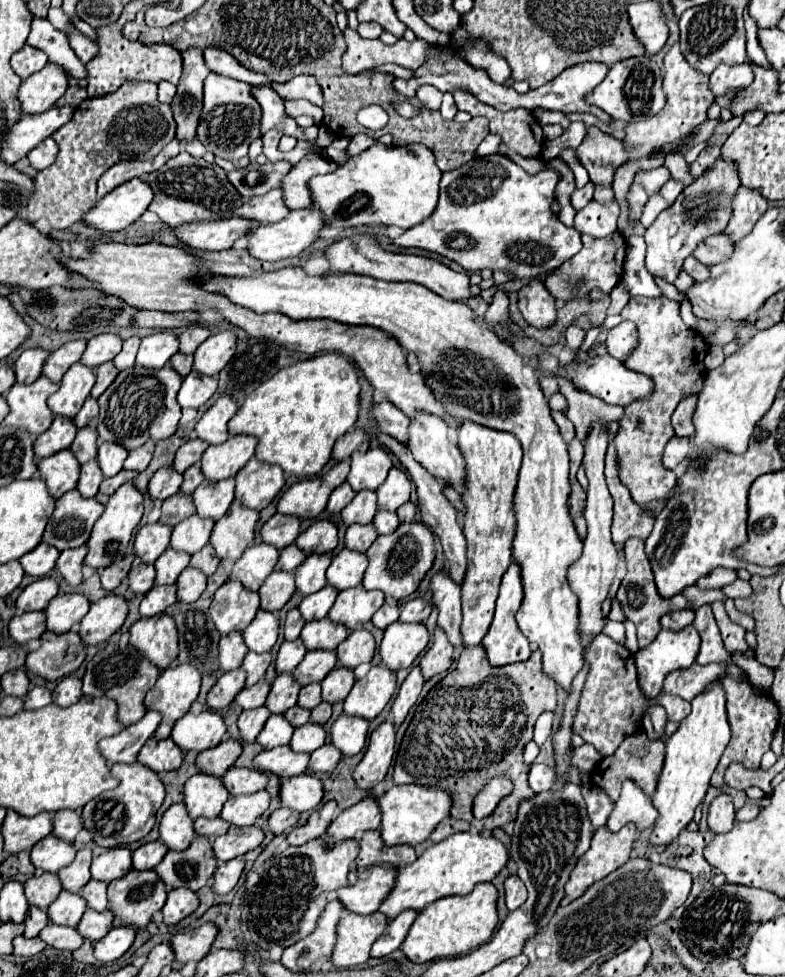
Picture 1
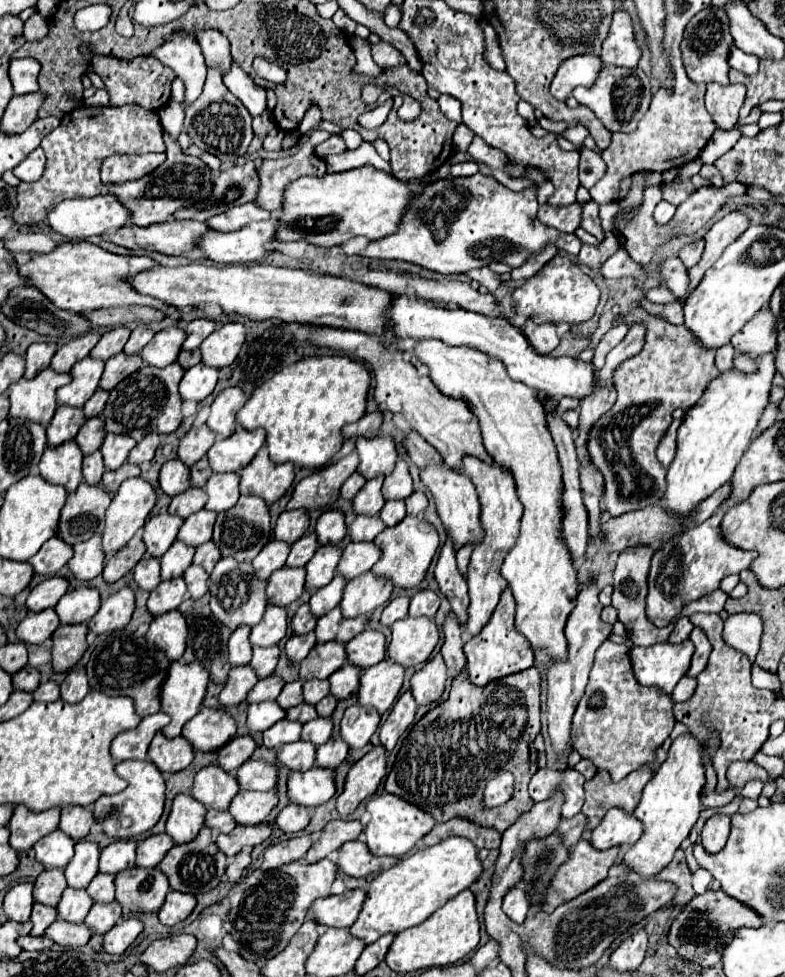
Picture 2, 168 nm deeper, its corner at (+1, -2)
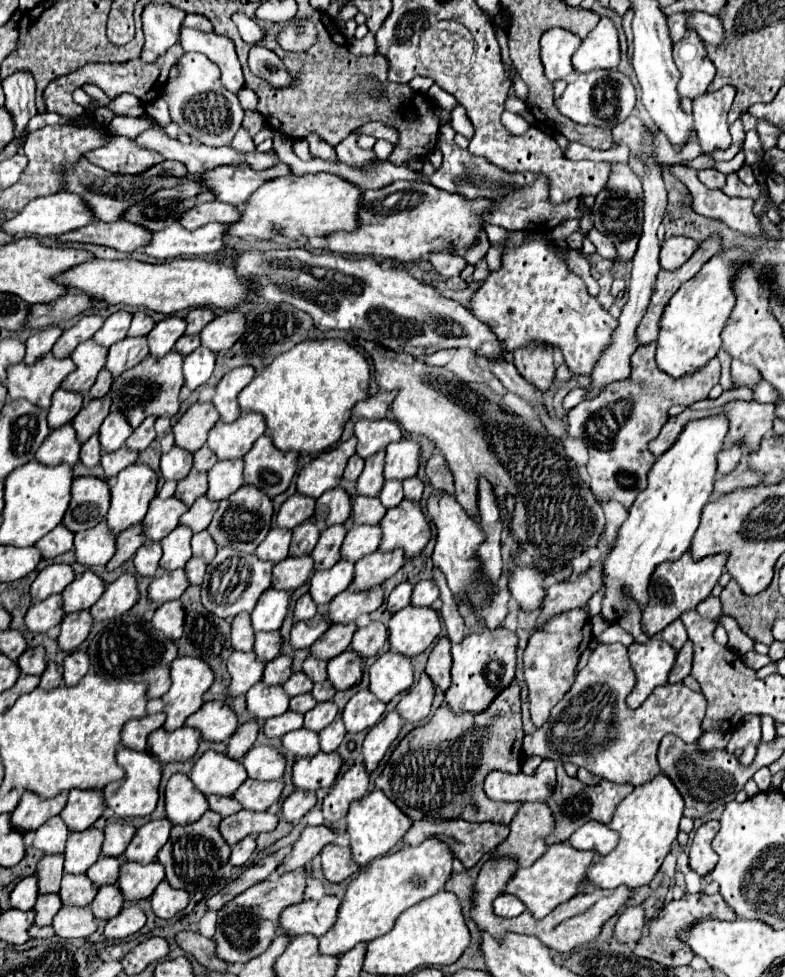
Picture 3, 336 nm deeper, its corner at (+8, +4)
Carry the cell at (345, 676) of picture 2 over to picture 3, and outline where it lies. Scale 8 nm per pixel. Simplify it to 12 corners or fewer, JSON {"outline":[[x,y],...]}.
{"outline":[[346,648],[328,660],[334,690],[362,680],[362,658]]}

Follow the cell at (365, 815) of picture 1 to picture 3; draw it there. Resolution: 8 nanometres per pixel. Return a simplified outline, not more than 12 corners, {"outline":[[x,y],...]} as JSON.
{"outline":[[306,826],[278,872],[306,866],[338,834],[326,826]]}

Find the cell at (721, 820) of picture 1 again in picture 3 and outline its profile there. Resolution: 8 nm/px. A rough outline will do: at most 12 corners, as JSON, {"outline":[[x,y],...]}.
{"outline":[[718,820],[702,824],[690,846],[690,868],[700,876],[716,866],[712,844]]}

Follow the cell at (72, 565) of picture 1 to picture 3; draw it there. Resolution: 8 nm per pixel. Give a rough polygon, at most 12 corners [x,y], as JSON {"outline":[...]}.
{"outline":[[106,522],[78,532],[76,562],[104,566],[114,556]]}

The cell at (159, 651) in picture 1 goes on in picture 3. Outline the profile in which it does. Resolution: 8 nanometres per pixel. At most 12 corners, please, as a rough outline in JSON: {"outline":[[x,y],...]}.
{"outline":[[178,600],[160,604],[152,626],[168,640],[182,636],[184,608]]}

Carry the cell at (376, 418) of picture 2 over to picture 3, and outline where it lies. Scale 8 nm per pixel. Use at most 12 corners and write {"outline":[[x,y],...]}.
{"outline":[[378,392],[358,402],[352,414],[366,420],[386,416],[396,392]]}

